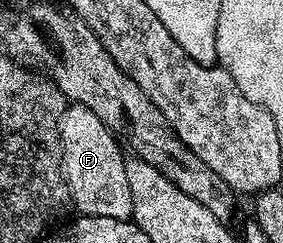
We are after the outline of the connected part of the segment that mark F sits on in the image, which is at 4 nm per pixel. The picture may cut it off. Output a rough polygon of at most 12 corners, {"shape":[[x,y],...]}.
{"shape":[[65,105],[60,161],[81,215],[131,219],[126,154],[90,108]]}

